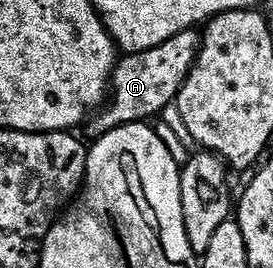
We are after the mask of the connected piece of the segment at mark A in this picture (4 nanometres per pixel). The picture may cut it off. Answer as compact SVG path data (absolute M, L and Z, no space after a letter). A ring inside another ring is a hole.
M191 28L176 32L176 36L168 36L168 40L152 48L123 53L115 61L114 70L110 74L108 101L101 107L100 112L95 113L85 123L86 130L90 133L89 137L99 138L112 128L123 126L125 122L146 122L153 114L160 113L169 102L171 105L177 99L186 73L194 65L199 45L199 31Z

